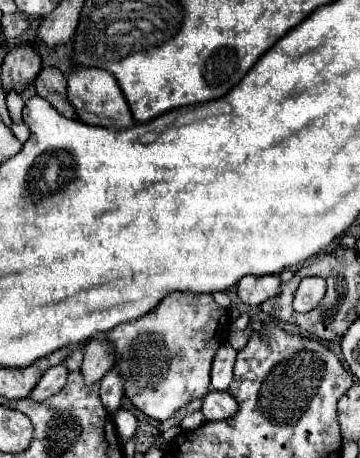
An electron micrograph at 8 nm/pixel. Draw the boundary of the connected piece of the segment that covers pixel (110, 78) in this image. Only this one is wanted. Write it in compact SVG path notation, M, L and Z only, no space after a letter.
M74 65L72 73L68 75L68 99L84 123L100 127L116 127L116 129L128 129L134 125L134 117L130 113L130 107L124 99L124 93L116 77L104 69Z

